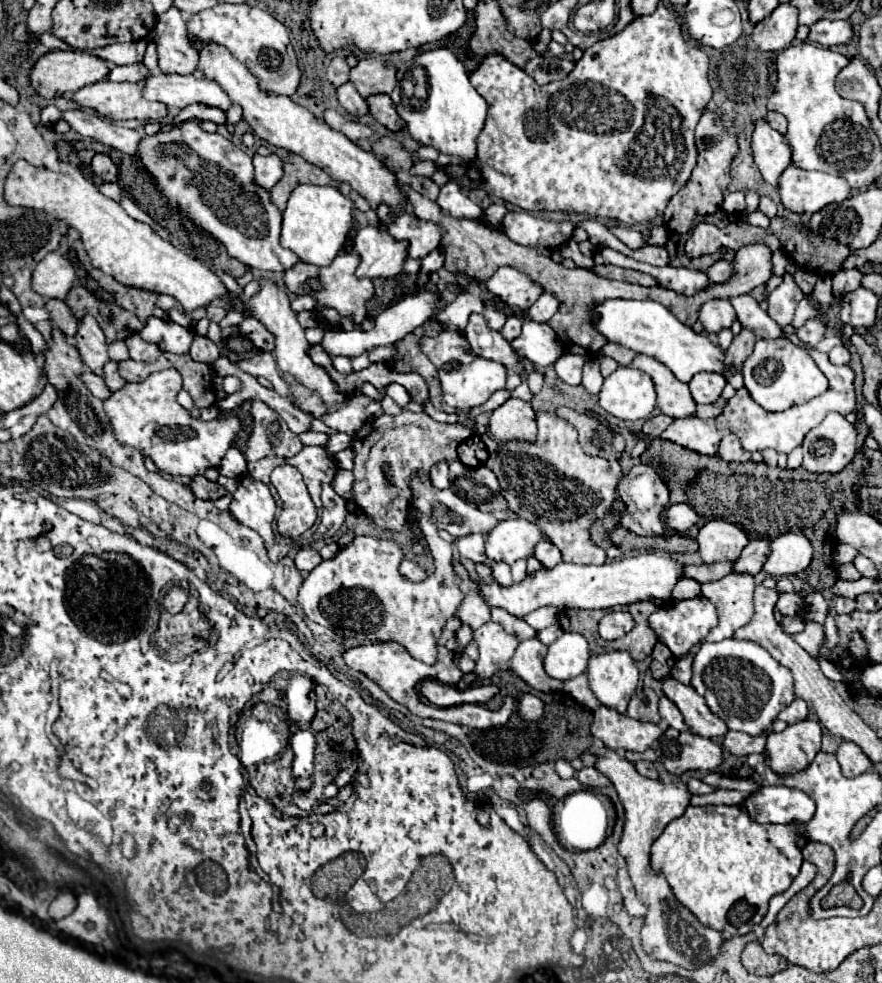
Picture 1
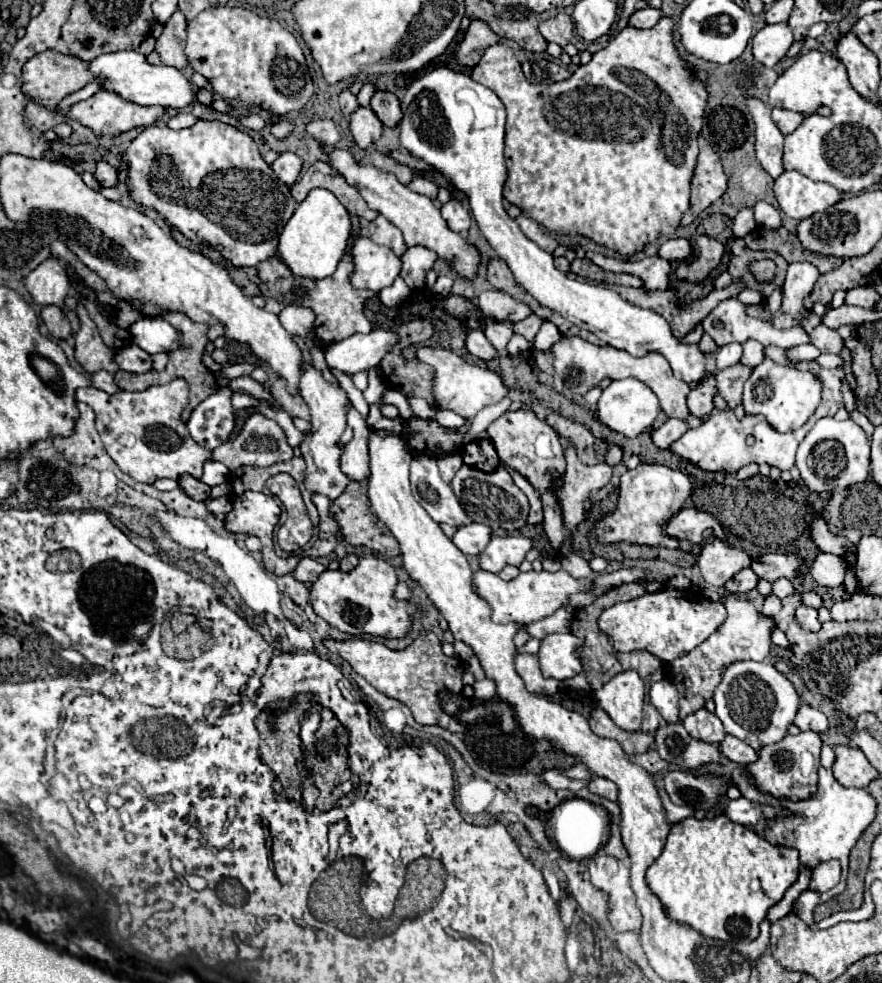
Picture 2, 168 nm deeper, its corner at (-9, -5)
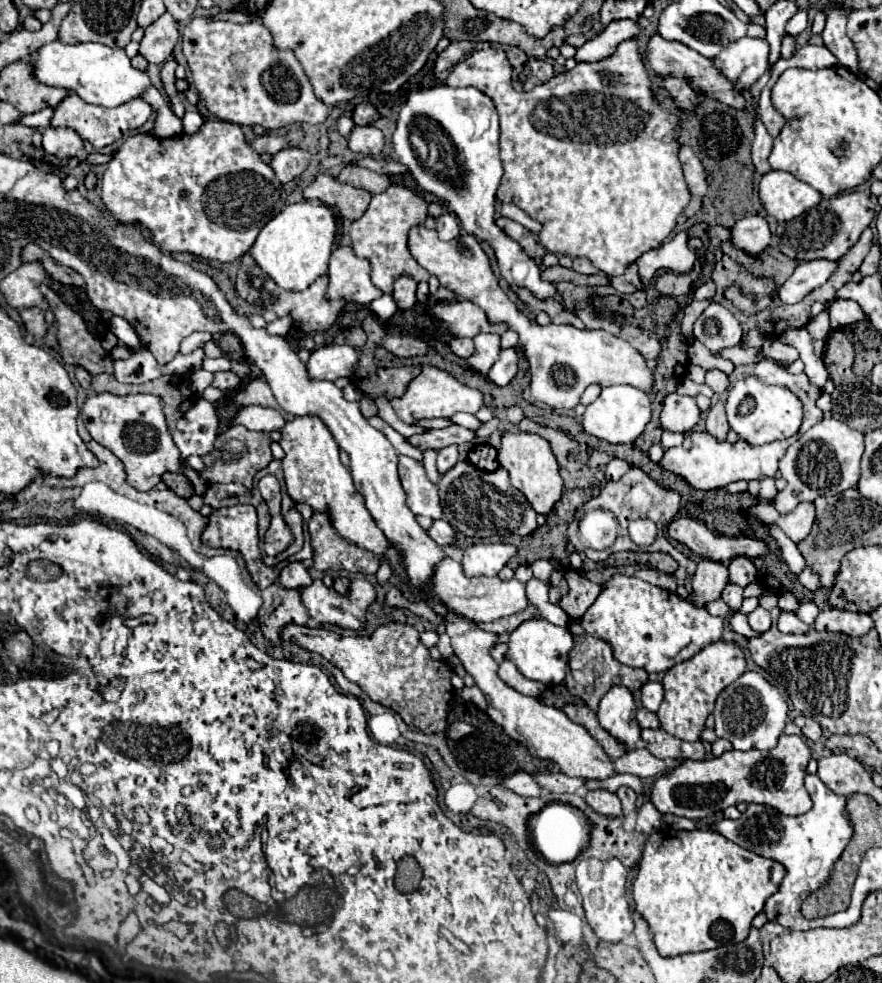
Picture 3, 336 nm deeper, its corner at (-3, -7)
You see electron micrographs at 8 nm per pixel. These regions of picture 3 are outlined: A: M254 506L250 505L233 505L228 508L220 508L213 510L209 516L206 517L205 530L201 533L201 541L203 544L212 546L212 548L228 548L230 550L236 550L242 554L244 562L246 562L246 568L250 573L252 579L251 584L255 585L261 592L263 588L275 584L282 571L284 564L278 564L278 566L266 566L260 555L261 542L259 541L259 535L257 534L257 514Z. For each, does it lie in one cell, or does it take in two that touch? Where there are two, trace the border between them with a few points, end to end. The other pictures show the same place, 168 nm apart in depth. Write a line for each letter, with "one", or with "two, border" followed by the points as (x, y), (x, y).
A: one

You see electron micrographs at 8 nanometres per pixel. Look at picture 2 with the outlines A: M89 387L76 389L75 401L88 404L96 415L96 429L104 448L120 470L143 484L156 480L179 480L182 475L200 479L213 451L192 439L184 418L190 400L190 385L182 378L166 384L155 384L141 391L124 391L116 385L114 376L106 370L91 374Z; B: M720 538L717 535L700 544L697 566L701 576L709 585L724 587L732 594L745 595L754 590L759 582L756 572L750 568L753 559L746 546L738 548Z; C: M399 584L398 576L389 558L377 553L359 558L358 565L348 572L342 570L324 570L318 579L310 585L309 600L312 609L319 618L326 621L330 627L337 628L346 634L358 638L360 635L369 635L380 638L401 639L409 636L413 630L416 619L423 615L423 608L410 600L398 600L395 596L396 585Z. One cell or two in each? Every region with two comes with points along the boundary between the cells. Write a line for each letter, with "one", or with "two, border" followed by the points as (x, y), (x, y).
A: two, border (91, 386), (111, 394), (121, 390)
B: two, border (749, 566), (742, 567), (734, 573), (723, 584), (724, 586)
C: one

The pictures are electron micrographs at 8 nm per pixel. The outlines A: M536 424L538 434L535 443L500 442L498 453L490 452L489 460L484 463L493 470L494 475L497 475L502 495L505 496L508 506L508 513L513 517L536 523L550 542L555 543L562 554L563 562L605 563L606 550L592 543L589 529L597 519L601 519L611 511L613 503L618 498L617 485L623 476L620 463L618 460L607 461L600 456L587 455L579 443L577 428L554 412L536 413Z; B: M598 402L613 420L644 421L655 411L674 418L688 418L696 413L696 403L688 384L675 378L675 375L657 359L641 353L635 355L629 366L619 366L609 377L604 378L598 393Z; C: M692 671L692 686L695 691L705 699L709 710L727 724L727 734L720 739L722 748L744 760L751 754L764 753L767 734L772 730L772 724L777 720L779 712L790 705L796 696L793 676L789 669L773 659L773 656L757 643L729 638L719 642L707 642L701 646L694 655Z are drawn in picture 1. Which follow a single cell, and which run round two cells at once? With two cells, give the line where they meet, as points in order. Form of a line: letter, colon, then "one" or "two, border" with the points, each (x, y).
A: one
B: two, border (628, 366), (642, 370), (652, 381), (656, 392), (655, 407), (657, 410)
C: two, border (728, 730), (741, 730), (751, 735), (767, 732)

